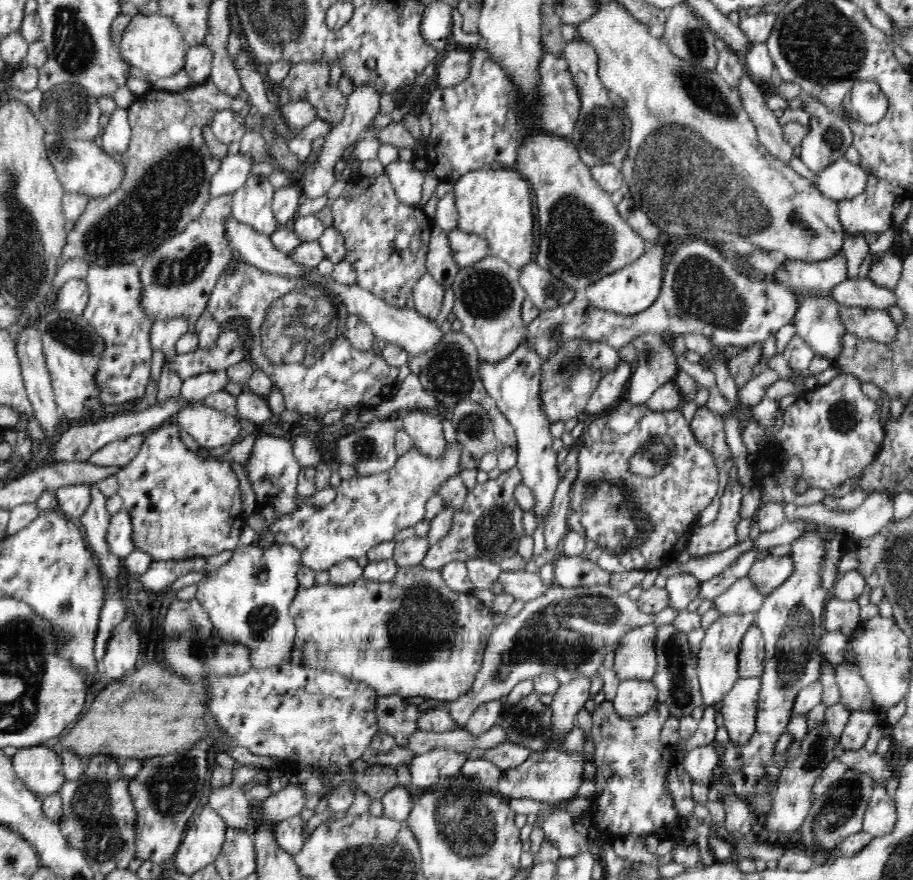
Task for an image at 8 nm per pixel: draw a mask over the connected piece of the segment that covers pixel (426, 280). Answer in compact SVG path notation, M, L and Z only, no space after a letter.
M429 272L422 274L413 286L413 300L417 312L434 321L442 310L444 291L445 288L434 280Z

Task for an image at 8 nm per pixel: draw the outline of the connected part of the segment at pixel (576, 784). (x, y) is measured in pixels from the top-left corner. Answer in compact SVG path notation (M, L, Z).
M562 749L548 752L531 751L526 762L516 768L502 771L495 792L505 800L530 798L548 805L562 805L577 797L581 786L584 757L580 753L570 753Z

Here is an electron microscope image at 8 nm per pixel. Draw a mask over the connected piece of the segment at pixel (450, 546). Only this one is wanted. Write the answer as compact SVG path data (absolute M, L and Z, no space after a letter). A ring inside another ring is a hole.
M518 466L508 472L492 474L484 484L477 483L467 492L462 506L455 509L450 532L442 540L431 544L422 560L426 569L442 569L452 561L466 561L470 558L486 558L496 563L510 558L518 550L518 542L524 534L522 509L514 497L516 486L522 482Z

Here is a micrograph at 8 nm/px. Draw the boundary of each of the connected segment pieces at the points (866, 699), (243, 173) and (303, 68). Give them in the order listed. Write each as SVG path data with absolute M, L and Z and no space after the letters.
M841 661L838 666L834 666L834 676L836 684L840 689L839 702L842 703L850 712L854 710L879 710L873 701L866 681L860 674L858 664Z
M231 154L222 158L221 166L214 174L209 186L209 198L216 198L222 194L234 194L249 177L253 158L249 154Z
M325 60L298 62L290 67L280 86L288 90L290 101L306 100L314 105L317 119L332 123L334 128L344 118L347 99L337 85L328 85L329 70L330 64Z

